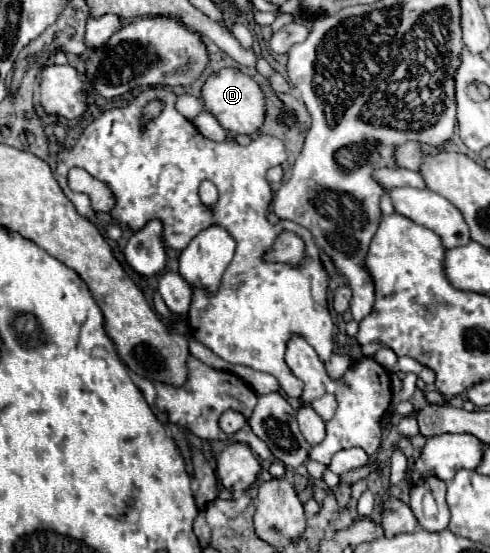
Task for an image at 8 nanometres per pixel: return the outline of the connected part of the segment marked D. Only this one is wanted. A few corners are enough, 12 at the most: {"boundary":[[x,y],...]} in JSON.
{"boundary":[[237,68],[201,86],[203,108],[231,134],[265,120],[261,88]]}

